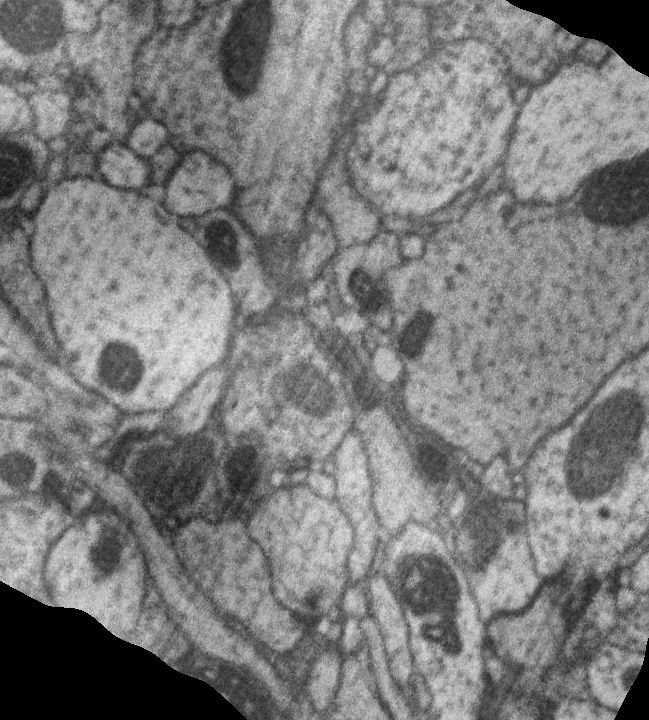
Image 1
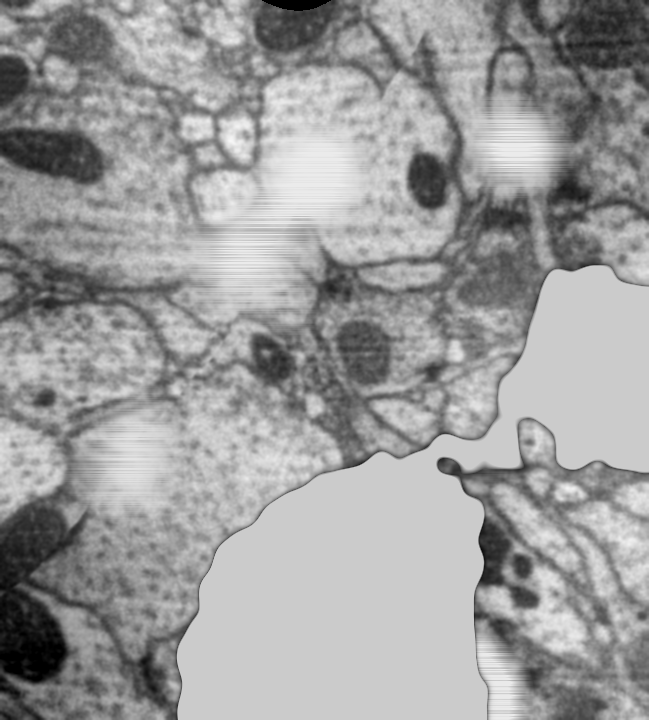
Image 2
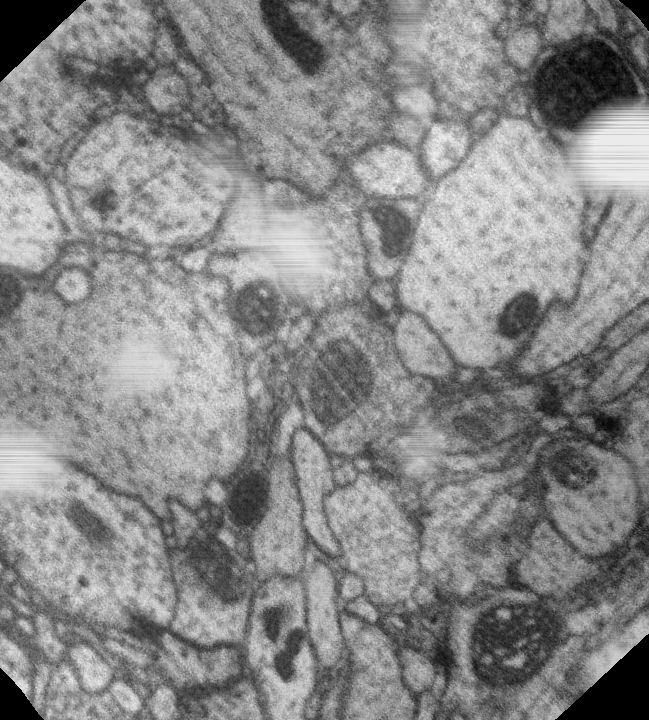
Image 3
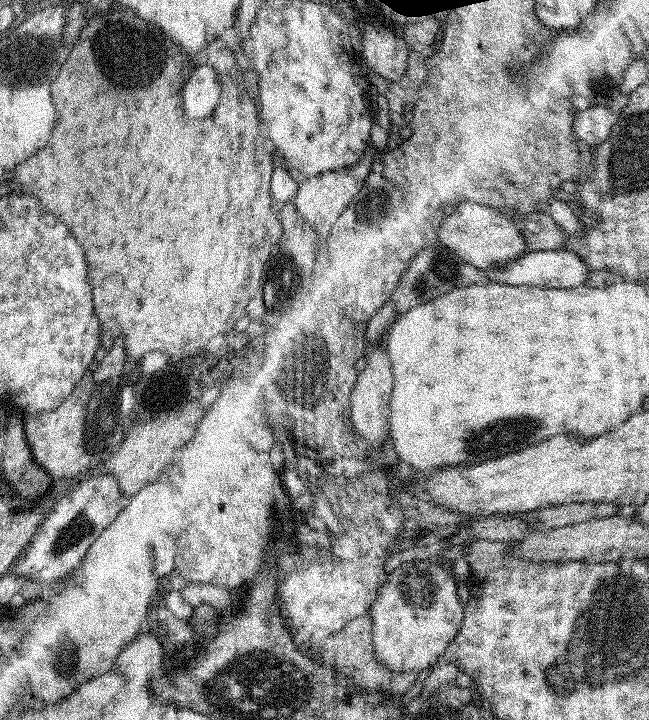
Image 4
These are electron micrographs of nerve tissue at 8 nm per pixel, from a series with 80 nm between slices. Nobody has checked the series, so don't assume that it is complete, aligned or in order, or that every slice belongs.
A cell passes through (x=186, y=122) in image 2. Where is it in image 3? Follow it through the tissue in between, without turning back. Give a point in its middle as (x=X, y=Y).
(x=412, y=102)

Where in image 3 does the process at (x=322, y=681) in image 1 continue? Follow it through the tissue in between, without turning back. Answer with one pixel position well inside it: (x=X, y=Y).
(x=419, y=671)

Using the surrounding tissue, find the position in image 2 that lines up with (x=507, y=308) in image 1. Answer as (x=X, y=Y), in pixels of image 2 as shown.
(x=218, y=475)

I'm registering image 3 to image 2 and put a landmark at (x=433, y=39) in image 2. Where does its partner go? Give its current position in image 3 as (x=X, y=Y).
(x=621, y=237)

